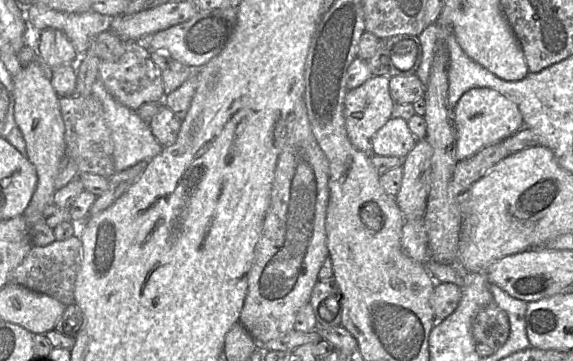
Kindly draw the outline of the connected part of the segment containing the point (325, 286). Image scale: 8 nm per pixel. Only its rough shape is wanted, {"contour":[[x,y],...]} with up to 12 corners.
{"contour":[[333,276],[316,282],[309,303],[316,328],[341,325]]}

